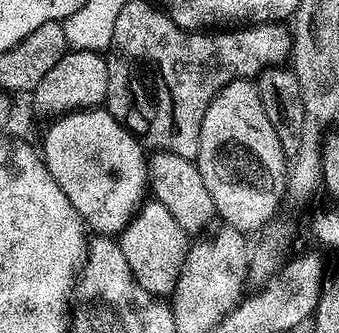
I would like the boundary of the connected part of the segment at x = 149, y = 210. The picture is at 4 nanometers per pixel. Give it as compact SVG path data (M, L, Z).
M154 198L141 203L132 221L119 233L118 243L138 284L155 296L171 297L176 291L176 283L190 247L189 233L178 226L174 214L170 214L170 210L166 210L166 206Z

